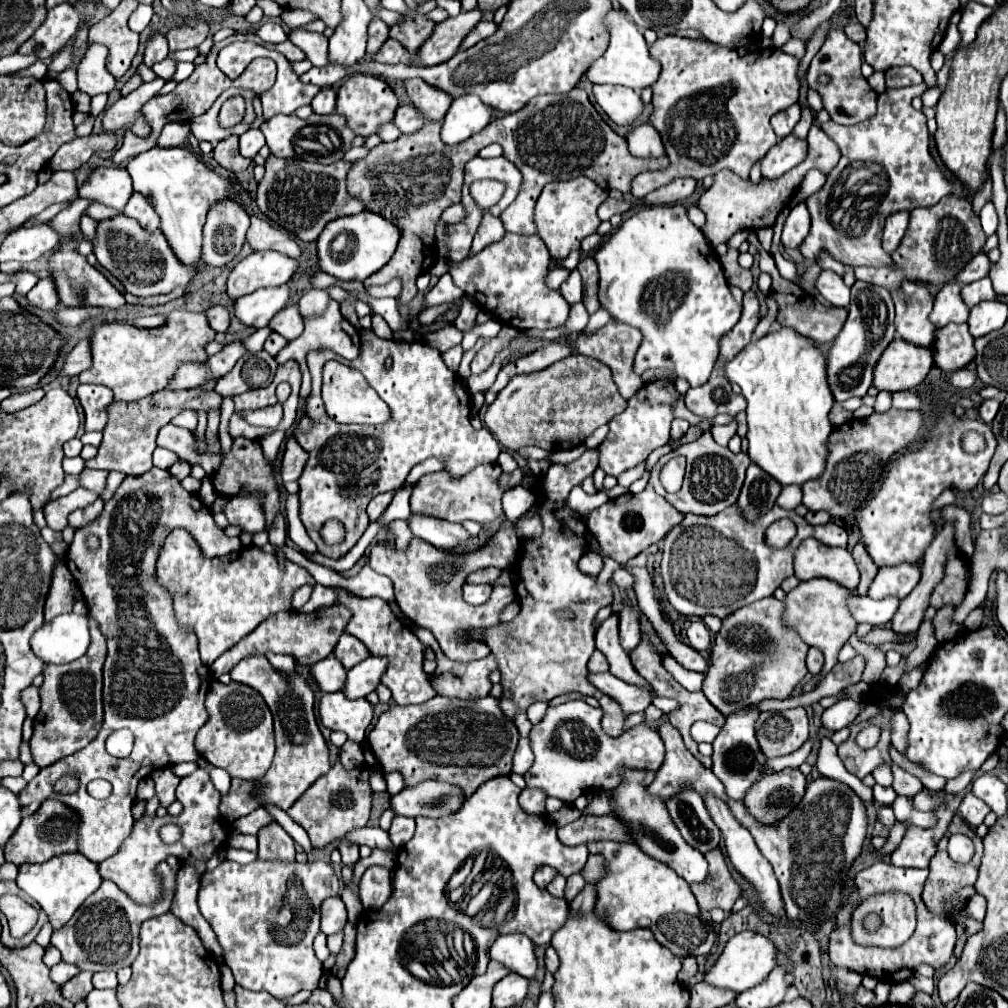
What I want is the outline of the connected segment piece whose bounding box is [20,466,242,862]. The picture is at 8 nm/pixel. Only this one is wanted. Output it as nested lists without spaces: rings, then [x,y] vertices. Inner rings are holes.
[[[152,468],[140,476],[126,476],[124,482],[118,486],[116,494],[104,502],[104,510],[96,522],[90,522],[88,526],[76,530],[74,540],[66,552],[66,566],[74,580],[78,582],[88,614],[98,622],[100,632],[108,640],[108,656],[104,662],[104,724],[100,734],[88,744],[86,748],[78,750],[76,754],[70,754],[52,766],[46,766],[38,772],[38,776],[22,790],[20,802],[26,806],[30,802],[44,802],[44,800],[60,800],[66,806],[70,806],[78,814],[78,852],[90,858],[92,862],[102,862],[116,854],[120,850],[124,838],[132,834],[132,804],[136,798],[136,786],[140,780],[148,778],[154,770],[174,766],[178,762],[196,762],[200,756],[194,748],[194,738],[200,726],[208,720],[208,712],[204,708],[204,696],[210,688],[212,674],[210,668],[202,664],[198,654],[198,640],[192,632],[184,632],[178,628],[172,612],[172,598],[166,590],[162,590],[156,584],[156,558],[164,544],[164,538],[174,528],[186,528],[200,544],[202,552],[210,558],[224,556],[230,552],[236,552],[242,548],[242,542],[238,536],[226,536],[224,528],[220,528],[208,506],[200,502],[200,498],[192,492],[186,492],[176,476],[170,474],[170,470]],[[88,534],[96,534],[100,538],[100,548],[96,552],[88,552],[84,540]],[[128,728],[134,734],[134,748],[128,758],[114,758],[106,752],[106,738],[116,732]],[[64,772],[78,772],[80,788],[76,794],[54,794],[52,784],[64,774]],[[94,778],[104,778],[112,784],[112,794],[106,800],[94,800],[86,792],[86,784]]]

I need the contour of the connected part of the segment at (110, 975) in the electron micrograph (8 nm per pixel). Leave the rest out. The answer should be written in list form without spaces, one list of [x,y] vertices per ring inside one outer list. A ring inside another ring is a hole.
[[[100,972],[100,974],[94,974],[92,982],[94,982],[94,988],[116,988],[118,986],[116,972]]]

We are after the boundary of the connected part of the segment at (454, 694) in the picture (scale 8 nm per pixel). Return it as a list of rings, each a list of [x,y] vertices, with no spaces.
[[[418,626],[418,628],[414,628],[414,634],[416,634],[424,644],[428,644],[428,646],[434,650],[434,654],[436,654],[438,668],[436,668],[436,672],[434,672],[434,676],[432,676],[432,686],[434,686],[436,694],[448,696],[448,698],[464,698],[464,700],[468,700],[468,698],[485,697],[489,694],[493,686],[488,679],[489,675],[498,669],[496,658],[492,653],[478,661],[472,661],[470,663],[456,662],[456,660],[450,660],[450,658],[440,650],[440,646],[438,646],[438,642],[436,642],[436,638],[434,638],[434,634],[432,634],[430,630],[424,630],[424,628]]]

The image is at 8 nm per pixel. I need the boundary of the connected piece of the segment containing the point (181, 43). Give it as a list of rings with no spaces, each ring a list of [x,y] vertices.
[[[200,22],[198,26],[190,28],[190,26],[182,26],[182,28],[172,28],[166,38],[170,42],[170,50],[184,50],[184,48],[192,48],[192,46],[200,46],[202,40],[208,36],[208,24]]]

